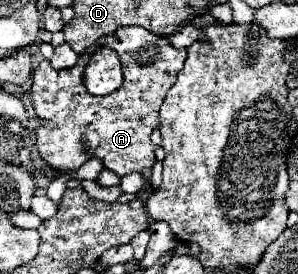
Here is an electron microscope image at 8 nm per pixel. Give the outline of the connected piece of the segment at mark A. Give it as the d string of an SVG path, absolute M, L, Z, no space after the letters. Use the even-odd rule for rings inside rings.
M137 26L119 28L99 38L95 44L79 56L73 68L57 72L51 68L49 60L43 60L35 68L31 100L41 120L37 128L37 150L41 158L57 170L77 170L95 156L117 176L151 168L157 162L151 132L159 128L159 108L185 64L187 50L171 48L167 38L153 36L147 28ZM99 46L113 48L123 66L123 86L107 96L91 96L83 86L83 70Z

